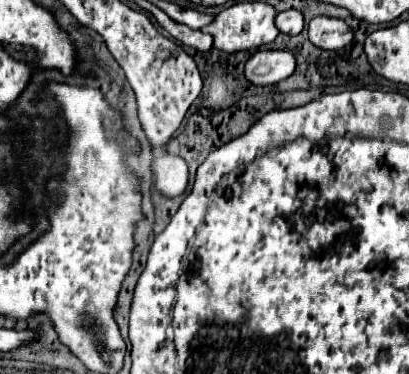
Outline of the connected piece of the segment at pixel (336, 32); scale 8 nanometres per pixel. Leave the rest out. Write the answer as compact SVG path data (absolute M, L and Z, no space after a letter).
M315 16L309 22L309 40L321 50L339 50L353 40L353 28L341 18Z

